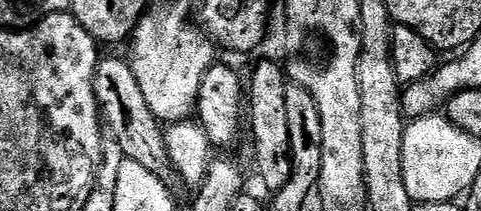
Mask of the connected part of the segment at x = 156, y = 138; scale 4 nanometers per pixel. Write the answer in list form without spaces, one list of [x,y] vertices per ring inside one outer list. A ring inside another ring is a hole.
[[[120,55],[99,59],[98,69],[94,75],[94,89],[98,95],[99,105],[104,109],[104,124],[112,135],[113,143],[120,146],[123,157],[132,162],[140,162],[149,172],[169,177],[172,172],[172,159],[166,145],[164,124],[149,109],[148,101],[140,90],[135,74],[127,61]]]

